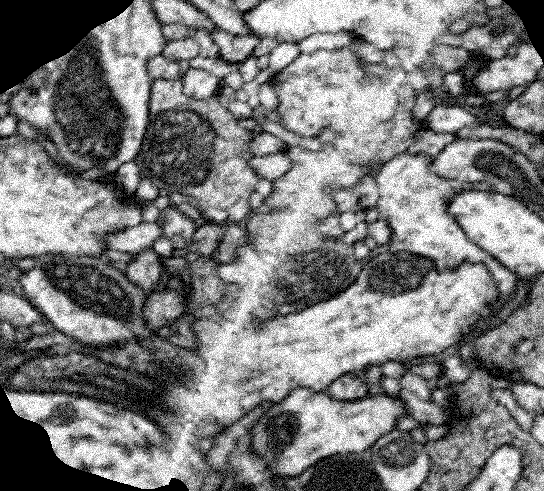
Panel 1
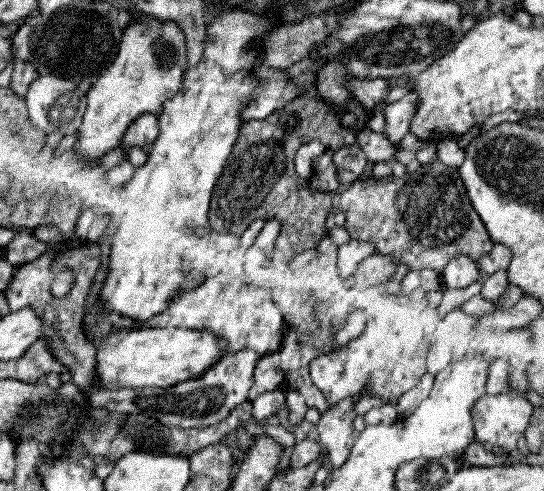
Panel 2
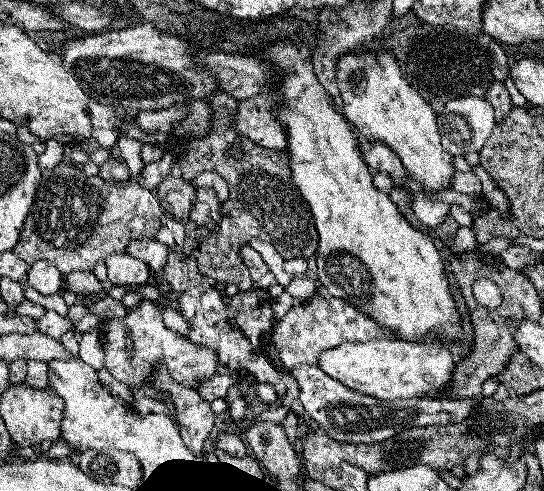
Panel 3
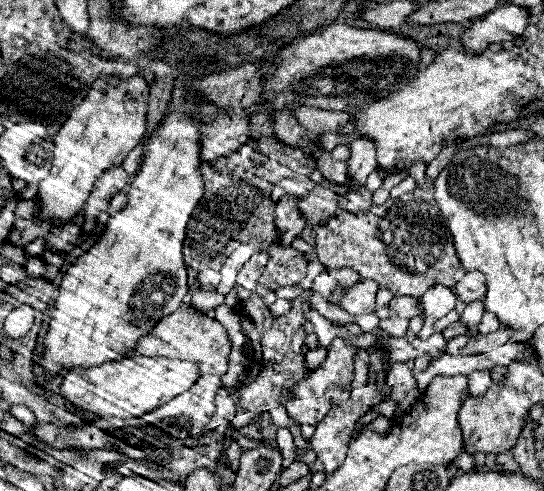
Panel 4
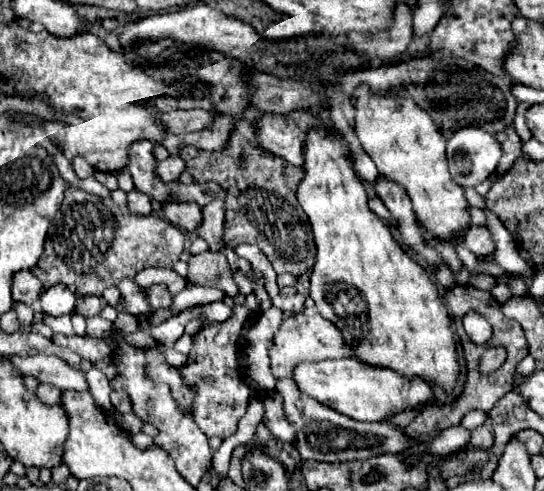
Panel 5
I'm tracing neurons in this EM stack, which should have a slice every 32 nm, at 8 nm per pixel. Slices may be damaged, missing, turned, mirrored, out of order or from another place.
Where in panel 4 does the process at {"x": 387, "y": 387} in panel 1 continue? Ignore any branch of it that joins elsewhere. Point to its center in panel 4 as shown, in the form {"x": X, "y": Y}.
{"x": 62, "y": 239}

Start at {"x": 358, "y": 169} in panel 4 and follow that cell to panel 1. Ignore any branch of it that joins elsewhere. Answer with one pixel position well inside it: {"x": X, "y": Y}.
{"x": 133, "y": 239}

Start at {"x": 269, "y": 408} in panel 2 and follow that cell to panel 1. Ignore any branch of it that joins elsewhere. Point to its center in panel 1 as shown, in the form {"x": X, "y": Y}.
{"x": 446, "y": 118}

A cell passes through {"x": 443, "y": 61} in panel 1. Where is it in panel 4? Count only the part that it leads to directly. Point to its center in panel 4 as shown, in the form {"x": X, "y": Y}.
{"x": 298, "y": 468}

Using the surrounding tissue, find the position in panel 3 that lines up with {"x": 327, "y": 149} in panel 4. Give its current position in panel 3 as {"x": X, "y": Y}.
{"x": 166, "y": 148}

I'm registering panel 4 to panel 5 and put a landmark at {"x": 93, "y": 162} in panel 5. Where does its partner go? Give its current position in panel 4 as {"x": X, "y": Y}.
{"x": 406, "y": 162}

